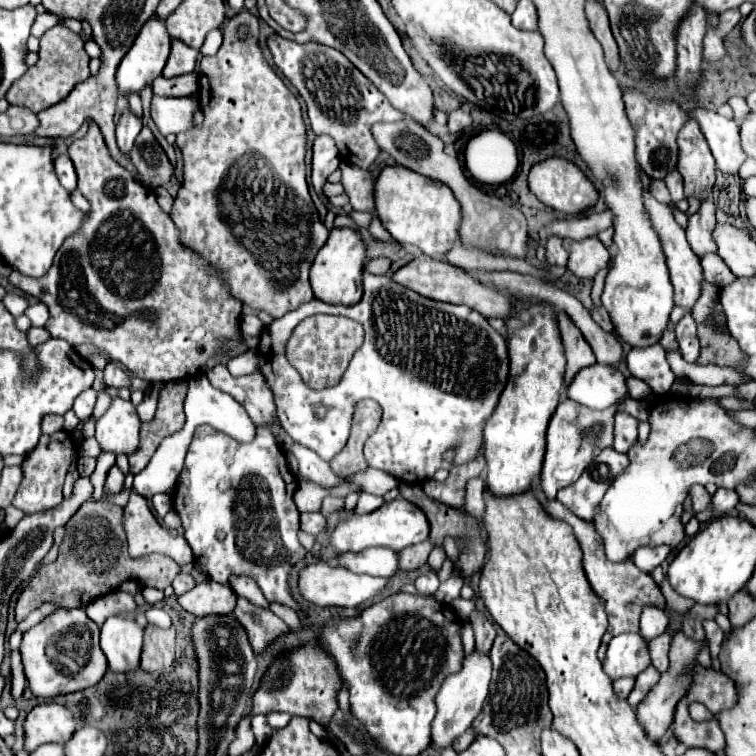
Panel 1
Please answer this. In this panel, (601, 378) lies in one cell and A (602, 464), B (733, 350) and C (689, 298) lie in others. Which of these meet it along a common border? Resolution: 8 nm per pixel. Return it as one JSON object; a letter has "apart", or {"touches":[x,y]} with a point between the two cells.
{"A":"apart","B":"apart","C":"apart"}

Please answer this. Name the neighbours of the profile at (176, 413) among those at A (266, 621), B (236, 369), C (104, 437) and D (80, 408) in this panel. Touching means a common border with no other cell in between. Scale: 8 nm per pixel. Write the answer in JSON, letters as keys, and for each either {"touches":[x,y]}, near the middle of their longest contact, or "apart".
{"A":"apart","B":"apart","C":{"touches":[139,440]},"D":"apart"}

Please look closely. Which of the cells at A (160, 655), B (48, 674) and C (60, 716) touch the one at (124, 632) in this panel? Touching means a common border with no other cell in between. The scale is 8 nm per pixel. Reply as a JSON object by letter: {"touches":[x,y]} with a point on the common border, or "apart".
{"A":{"touches":[141,648]},"B":{"touches":[101,649]},"C":"apart"}

